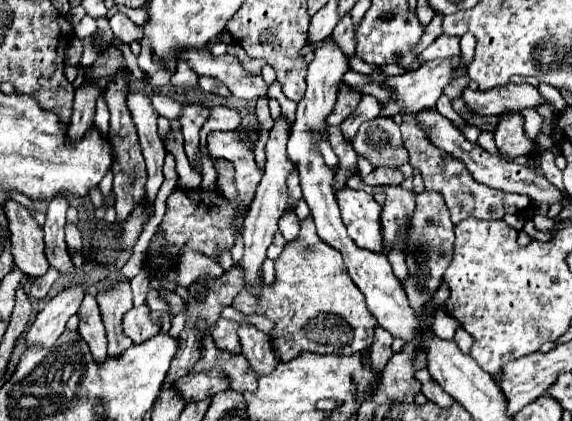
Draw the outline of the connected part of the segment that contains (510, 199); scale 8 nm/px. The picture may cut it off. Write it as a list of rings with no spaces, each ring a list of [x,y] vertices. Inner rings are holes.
[[[412,114],[403,115],[401,122],[401,132],[403,132],[403,142],[405,148],[409,150],[411,166],[419,170],[425,182],[425,190],[437,190],[443,194],[445,204],[451,212],[451,222],[459,224],[461,220],[473,216],[479,220],[499,220],[505,214],[521,214],[531,206],[531,198],[521,196],[521,194],[507,194],[501,190],[491,190],[489,186],[483,186],[473,180],[473,176],[467,172],[465,164],[445,152],[441,152],[418,127],[415,117]]]

